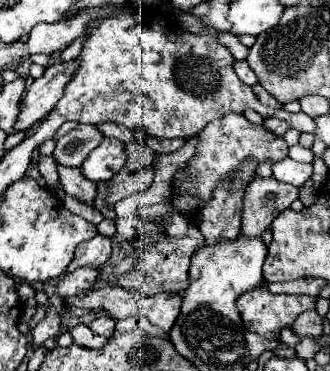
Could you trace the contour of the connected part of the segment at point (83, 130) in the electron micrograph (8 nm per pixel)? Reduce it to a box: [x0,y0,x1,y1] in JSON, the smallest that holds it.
[53,124,103,168]

